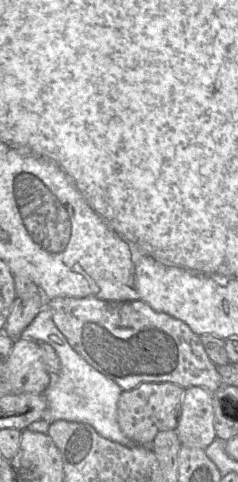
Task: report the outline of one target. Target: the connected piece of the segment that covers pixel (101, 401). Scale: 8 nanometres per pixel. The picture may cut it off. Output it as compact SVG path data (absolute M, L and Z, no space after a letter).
M47 306L41 309L33 321L22 331L19 338L46 342L56 351L61 362L61 369L53 377L53 379L57 380L50 389L50 395L55 397L53 405L57 414L63 414L63 417L65 417L63 419L66 420L87 423L102 437L123 446L133 447L137 445L122 433L118 424L117 403L123 392L122 389L113 380L92 367L70 346L64 335L55 325L51 311Z

